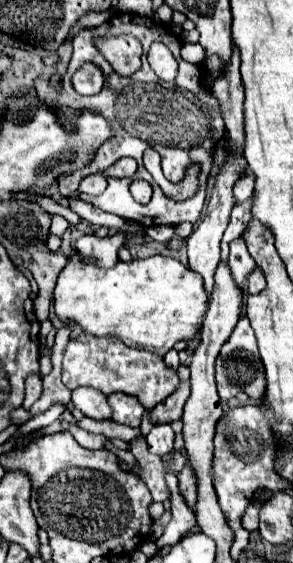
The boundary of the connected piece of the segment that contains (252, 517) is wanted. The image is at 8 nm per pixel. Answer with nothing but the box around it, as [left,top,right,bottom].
[242,500,264,532]

